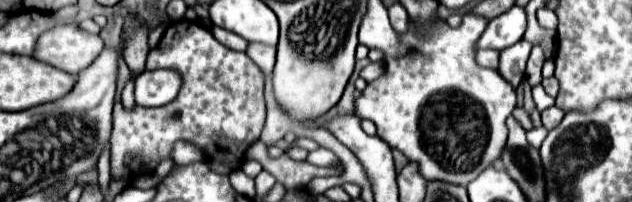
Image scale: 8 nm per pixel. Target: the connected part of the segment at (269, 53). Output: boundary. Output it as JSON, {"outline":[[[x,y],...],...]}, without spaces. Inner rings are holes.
{"outline":[[[248,43],[246,55],[256,61],[256,65],[266,75],[266,83],[270,87],[270,77],[272,77],[272,67],[274,67],[274,57],[276,57],[276,47],[268,47],[264,43]]]}

